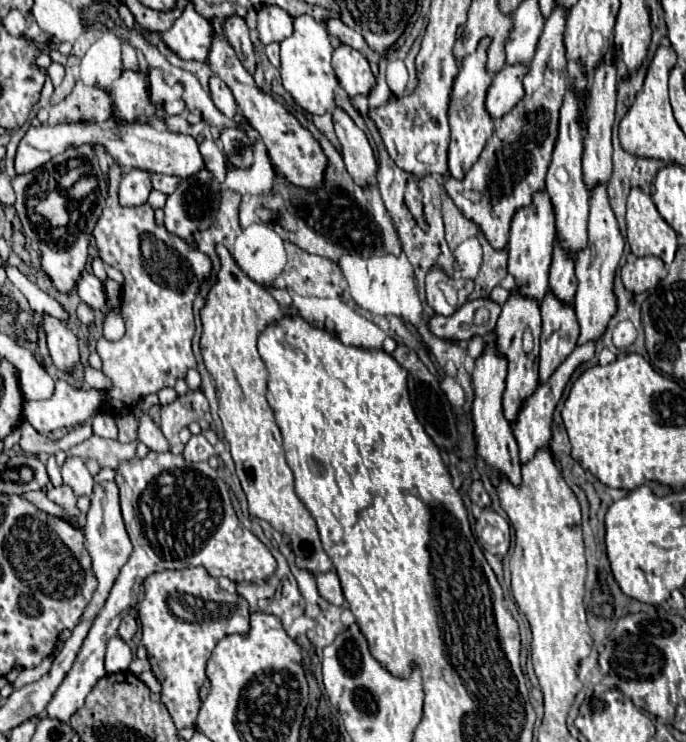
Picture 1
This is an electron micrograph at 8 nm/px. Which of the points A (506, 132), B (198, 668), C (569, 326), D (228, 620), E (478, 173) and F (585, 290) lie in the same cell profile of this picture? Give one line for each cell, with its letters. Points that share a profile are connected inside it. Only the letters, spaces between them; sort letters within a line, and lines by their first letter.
A E
B D
C
F

